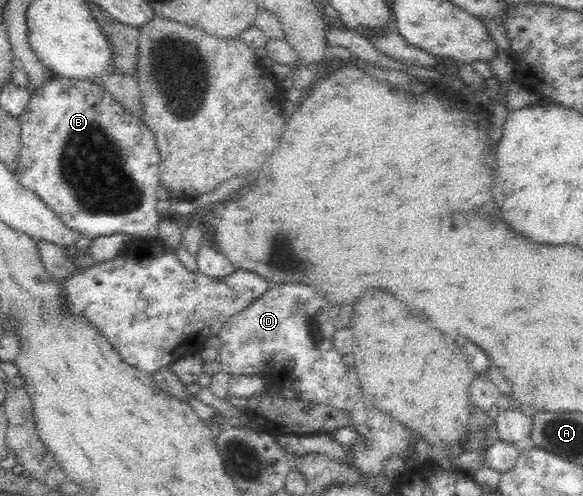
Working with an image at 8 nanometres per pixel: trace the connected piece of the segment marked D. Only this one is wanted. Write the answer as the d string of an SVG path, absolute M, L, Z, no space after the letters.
M272 283L270 290L266 290L260 298L257 298L244 310L230 317L222 327L219 334L221 347L216 360L215 370L229 376L244 374L245 376L264 376L271 384L279 385L288 390L293 390L294 399L304 402L312 402L318 405L328 405L336 410L346 412L351 418L348 427L361 435L362 438L350 446L353 454L352 464L366 476L377 476L381 473L385 463L393 456L406 458L414 452L416 463L437 462L446 469L452 468L453 461L444 457L442 450L426 444L426 441L413 438L396 420L380 412L374 402L362 393L360 382L356 379L355 369L345 366L345 357L340 355L333 345L333 336L336 328L330 318L332 310L326 302L326 298L318 296L318 293L304 283Z

